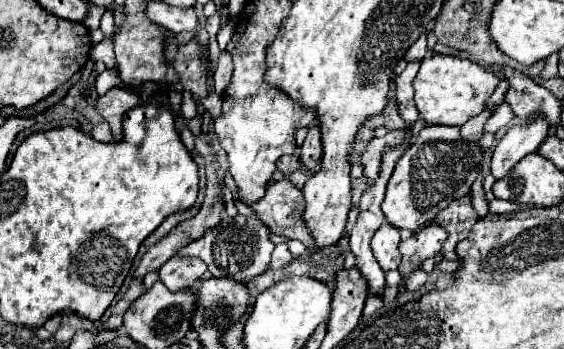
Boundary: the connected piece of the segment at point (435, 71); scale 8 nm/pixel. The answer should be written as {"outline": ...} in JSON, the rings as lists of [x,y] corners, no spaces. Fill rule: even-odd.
{"outline":[[[431,55],[421,61],[421,69],[413,81],[415,103],[419,115],[429,125],[457,125],[461,127],[467,119],[479,115],[485,109],[487,99],[499,85],[499,77],[481,65],[453,55]]]}

